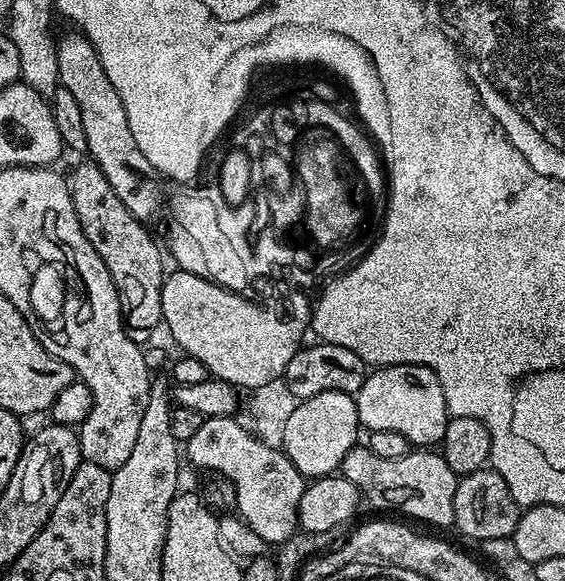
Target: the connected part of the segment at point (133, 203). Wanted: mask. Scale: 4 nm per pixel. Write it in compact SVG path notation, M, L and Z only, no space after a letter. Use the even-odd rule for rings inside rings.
M83 34L72 35L60 37L57 40L60 87L71 90L71 95L74 96L75 103L79 106L81 117L83 117L83 134L87 134L88 155L93 163L99 166L99 170L103 170L107 182L111 182L111 190L119 194L119 202L123 202L123 206L127 206L127 210L131 210L131 214L137 220L149 222L149 219L161 208L162 181L151 166L151 162L147 162L143 150L139 150L135 142L135 134L131 134L131 122L127 122L127 110L123 110L123 98L119 98L119 92L115 90L115 86L111 86L111 78L107 78L103 64L99 62L97 51Z

